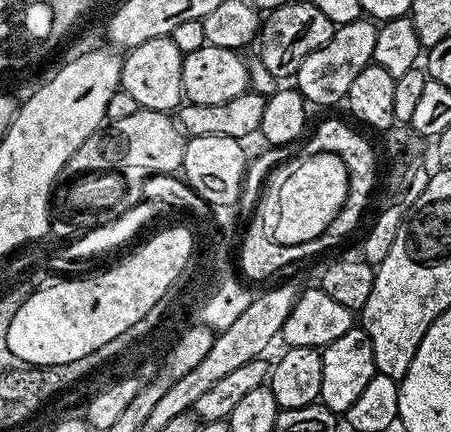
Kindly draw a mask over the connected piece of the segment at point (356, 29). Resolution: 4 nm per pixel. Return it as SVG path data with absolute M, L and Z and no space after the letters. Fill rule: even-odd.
M361 19L354 23L339 26L336 34L318 51L306 55L294 75L295 88L300 90L305 102L316 105L336 105L347 98L350 83L358 79L358 75L367 65L373 64L374 39L377 26L371 20Z

